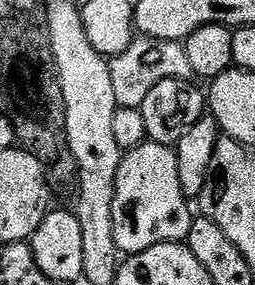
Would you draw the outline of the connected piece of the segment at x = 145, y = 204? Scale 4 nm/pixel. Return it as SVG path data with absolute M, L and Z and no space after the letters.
M147 142L129 149L120 162L112 198L112 226L119 253L133 254L157 244L177 244L185 241L188 230L196 219L195 213L190 213L190 204L191 201L180 190L178 153L173 147Z

